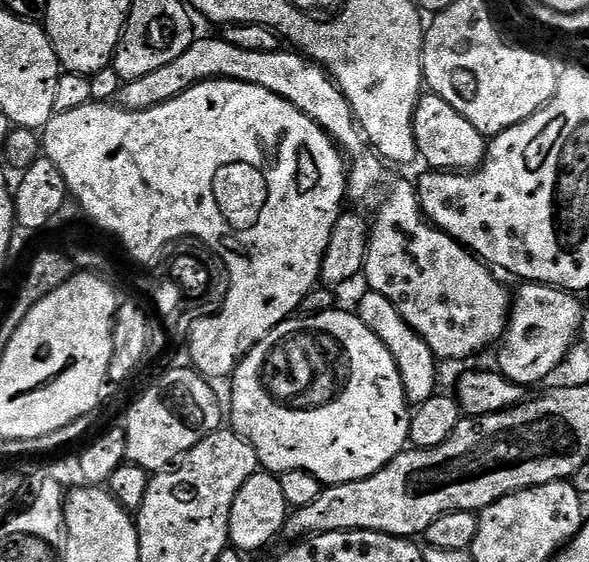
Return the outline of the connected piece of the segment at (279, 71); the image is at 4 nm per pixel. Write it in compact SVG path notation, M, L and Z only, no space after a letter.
M196 38L186 50L186 54L174 58L170 66L162 66L162 70L154 70L154 74L142 74L142 78L121 83L118 104L133 114L139 114L142 110L150 110L162 102L173 100L178 94L190 90L194 85L213 78L257 84L286 98L286 102L302 110L302 114L310 117L325 134L331 136L342 149L343 155L350 158L347 199L357 200L360 204L366 203L367 200L376 204L380 200L376 221L373 219L370 224L368 253L362 273L363 279L368 279L367 287L373 292L382 294L382 298L390 298L390 302L394 302L402 318L406 318L406 322L420 335L422 342L430 346L437 361L464 360L467 356L490 347L492 343L495 345L507 332L510 321L510 292L508 296L503 282L499 280L501 277L453 236L447 236L445 232L441 232L425 220L424 213L420 210L420 200L416 197L416 184L392 176L393 169L377 156L375 151L370 150L364 133L356 123L356 115L352 112L350 102L346 102L342 90L332 81L332 77L320 65L312 63L307 56L295 50L284 51L242 50L242 46L234 46L223 38L217 40Z

